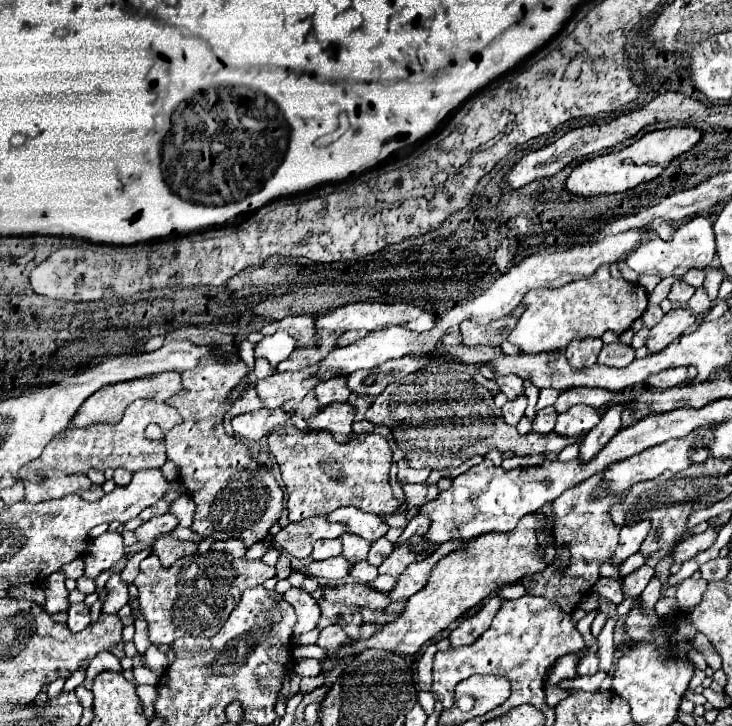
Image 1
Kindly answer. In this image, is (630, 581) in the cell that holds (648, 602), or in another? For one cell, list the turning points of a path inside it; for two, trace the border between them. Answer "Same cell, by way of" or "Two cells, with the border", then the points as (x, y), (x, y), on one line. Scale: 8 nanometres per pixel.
Two cells, with the border (640, 596), (643, 593), (643, 590), (647, 587), (647, 584), (649, 584), (649, 582), (654, 577)

